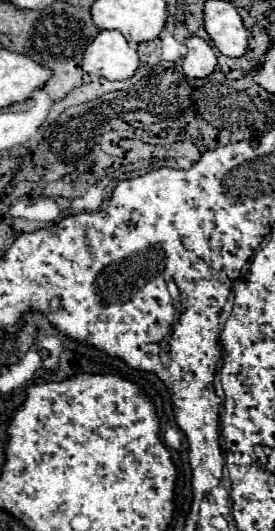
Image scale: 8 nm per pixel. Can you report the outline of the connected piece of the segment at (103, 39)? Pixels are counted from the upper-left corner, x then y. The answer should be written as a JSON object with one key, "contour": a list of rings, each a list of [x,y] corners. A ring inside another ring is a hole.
{"contour":[[[99,31],[83,55],[83,69],[109,81],[125,81],[139,69],[137,49],[119,31]]]}

